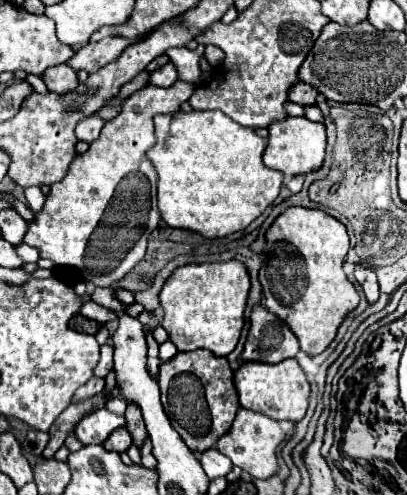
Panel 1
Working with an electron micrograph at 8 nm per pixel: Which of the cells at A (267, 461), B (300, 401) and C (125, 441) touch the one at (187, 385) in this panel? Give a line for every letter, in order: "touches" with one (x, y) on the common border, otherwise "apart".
A: touches (229, 428)
B: touches (236, 389)
C: apart

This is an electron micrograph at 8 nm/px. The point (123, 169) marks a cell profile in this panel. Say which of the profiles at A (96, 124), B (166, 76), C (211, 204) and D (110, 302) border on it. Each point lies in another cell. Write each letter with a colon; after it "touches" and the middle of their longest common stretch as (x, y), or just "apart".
A: touches (99, 133)
B: touches (163, 86)
C: touches (150, 161)
D: touches (103, 286)

